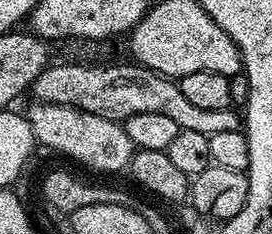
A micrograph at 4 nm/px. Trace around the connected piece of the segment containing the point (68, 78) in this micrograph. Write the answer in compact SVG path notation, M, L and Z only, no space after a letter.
M63 62L60 66L48 64L33 80L29 94L35 102L61 104L69 108L81 108L81 112L93 112L93 116L105 116L105 120L123 124L138 114L169 116L180 130L201 132L208 136L217 132L233 132L240 129L241 118L234 109L201 108L192 104L181 92L178 81L158 74L145 66L81 66L77 62Z

